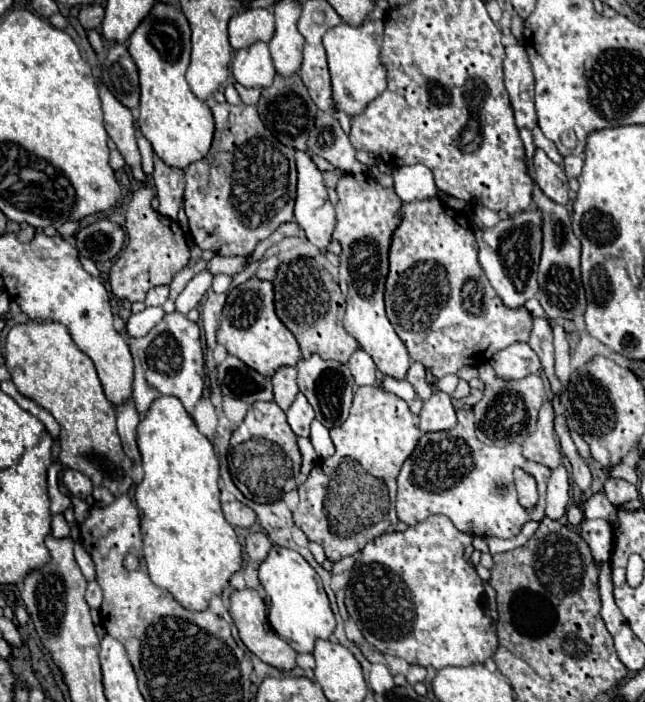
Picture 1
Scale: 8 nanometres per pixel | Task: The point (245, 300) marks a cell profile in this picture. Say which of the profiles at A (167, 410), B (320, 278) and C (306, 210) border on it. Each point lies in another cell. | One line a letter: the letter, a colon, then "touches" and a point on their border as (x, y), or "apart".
A: apart
B: touches (283, 322)
C: apart

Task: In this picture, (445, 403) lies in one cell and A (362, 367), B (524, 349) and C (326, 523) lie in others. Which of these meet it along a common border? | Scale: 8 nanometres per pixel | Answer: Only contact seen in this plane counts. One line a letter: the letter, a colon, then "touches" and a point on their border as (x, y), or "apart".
A: apart
B: apart
C: touches (419, 425)

